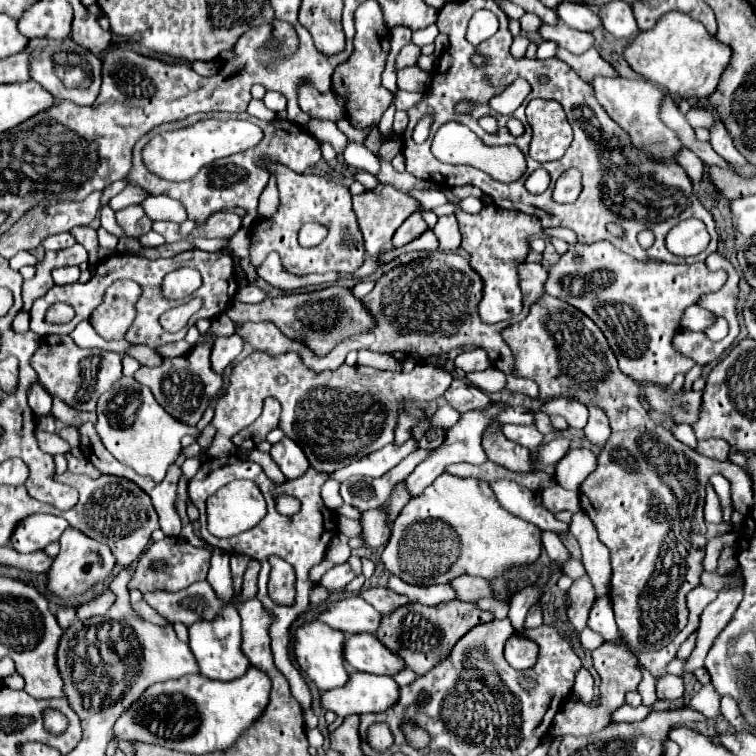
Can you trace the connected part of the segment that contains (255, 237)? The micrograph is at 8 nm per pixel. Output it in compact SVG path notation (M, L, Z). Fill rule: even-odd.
M270 165L270 171L278 175L280 205L278 211L262 221L256 221L250 231L250 261L258 267L268 253L276 251L286 267L294 275L308 273L354 273L364 263L364 241L358 229L358 221L352 209L352 193L346 185L334 183L322 175L312 173L294 173L284 165ZM314 221L328 225L328 237L316 247L302 247L298 243L298 231L304 223Z

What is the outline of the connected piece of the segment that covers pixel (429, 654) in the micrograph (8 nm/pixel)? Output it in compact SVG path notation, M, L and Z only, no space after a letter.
M458 599L434 605L434 607L410 603L410 605L396 609L392 615L382 617L376 637L388 649L398 653L406 661L408 669L412 669L418 675L424 675L434 665L438 665L438 661L444 661L450 655L450 649L454 649L454 645L460 641L460 637L464 637L470 629L474 629L474 625L488 623L492 619L494 619L492 613L482 611L476 605L464 603Z

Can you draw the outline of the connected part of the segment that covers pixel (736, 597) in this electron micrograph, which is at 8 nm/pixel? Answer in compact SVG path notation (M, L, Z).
M724 589L722 593L718 593L718 599L712 601L704 613L700 615L700 627L698 627L698 639L696 639L696 649L692 651L692 655L686 659L686 671L692 673L694 669L704 665L706 653L710 651L714 639L718 637L718 633L728 625L728 621L732 619L734 611L738 609L742 601L742 589L734 591L734 589Z

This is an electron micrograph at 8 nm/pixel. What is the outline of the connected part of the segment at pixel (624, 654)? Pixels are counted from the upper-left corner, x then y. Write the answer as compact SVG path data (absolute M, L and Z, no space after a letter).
M542 297L538 303L532 305L530 315L506 327L502 337L510 345L514 359L516 359L516 375L528 377L538 381L540 385L540 399L550 401L554 397L572 397L584 401L586 405L598 405L606 417L610 419L612 437L608 445L600 451L596 469L584 479L580 485L580 497L584 501L582 511L594 521L598 529L600 541L612 553L612 579L610 579L610 601L616 615L616 625L620 631L620 643L602 643L596 651L592 651L594 667L602 679L600 695L596 705L564 705L550 727L550 735L590 735L598 729L604 729L612 723L612 713L626 703L628 691L638 691L638 683L642 679L642 671L638 667L638 657L634 651L654 651L668 645L686 625L688 607L686 607L686 593L700 585L702 575L702 557L706 549L706 523L704 523L704 489L708 485L710 475L720 473L732 483L732 497L736 495L736 509L738 513L746 515L754 505L754 491L752 491L752 477L748 475L746 467L734 465L732 461L714 461L708 459L684 443L680 443L670 431L656 425L646 409L640 403L640 385L626 377L612 353L604 333L578 309L572 305L556 299L556 297Z

